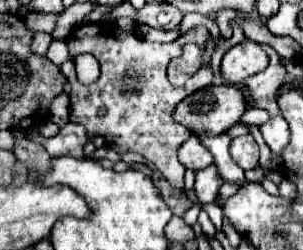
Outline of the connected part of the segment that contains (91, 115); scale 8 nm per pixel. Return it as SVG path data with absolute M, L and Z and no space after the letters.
M83 24L73 30L69 38L79 38L83 34L83 42L71 42L71 56L77 56L81 52L91 52L99 64L101 64L101 76L95 80L95 84L83 86L79 84L75 76L75 64L69 60L59 66L61 74L67 76L71 84L71 122L79 122L87 128L89 138L95 138L97 134L105 136L105 142L115 152L137 152L145 160L149 160L163 178L174 188L184 189L185 168L177 160L177 148L183 140L191 136L191 130L181 128L173 120L175 106L187 98L187 94L193 94L195 90L201 90L203 86L209 86L213 80L211 68L203 66L199 74L189 78L185 86L177 88L167 80L167 64L171 58L181 54L181 46L187 42L207 42L207 28L197 26L191 28L185 36L177 38L169 44L153 44L143 38L139 38L133 32L121 30L117 24Z

